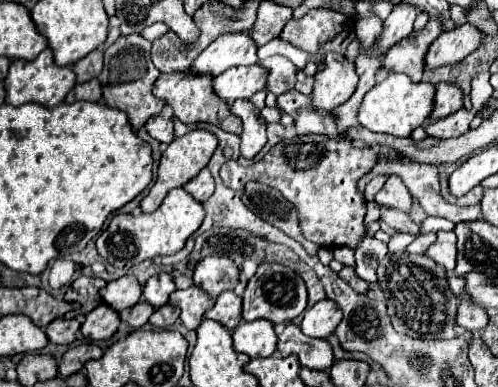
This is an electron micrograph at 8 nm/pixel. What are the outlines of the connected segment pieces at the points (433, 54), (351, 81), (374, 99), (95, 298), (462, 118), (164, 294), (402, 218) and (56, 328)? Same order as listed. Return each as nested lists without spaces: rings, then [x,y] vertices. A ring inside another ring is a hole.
[[[466,23],[456,27],[450,33],[442,33],[436,37],[436,41],[428,47],[424,69],[436,69],[442,65],[452,65],[474,53],[480,45],[480,29]]]
[[[328,53],[324,71],[314,75],[314,93],[312,107],[316,111],[330,113],[334,107],[342,105],[352,97],[358,85],[356,67],[342,55]]]
[[[390,73],[384,81],[376,83],[362,99],[358,109],[358,123],[372,133],[388,133],[394,137],[410,137],[434,109],[434,85],[414,83],[404,73]]]
[[[78,277],[66,291],[64,299],[68,303],[80,303],[80,313],[86,315],[100,303],[98,291],[106,285],[106,281],[98,277]]]
[[[460,109],[460,111],[452,113],[450,117],[444,117],[434,123],[426,123],[426,133],[428,133],[428,137],[438,137],[438,139],[460,137],[470,129],[472,117],[474,117],[472,111]]]
[[[158,273],[158,275],[150,277],[148,283],[144,285],[142,297],[144,297],[144,301],[148,301],[152,307],[158,309],[168,303],[168,297],[172,291],[176,291],[172,277],[168,273]]]
[[[380,207],[382,211],[382,219],[392,227],[396,229],[398,233],[412,233],[412,235],[420,235],[420,225],[414,223],[410,219],[410,215],[402,213],[402,211],[394,211],[394,209],[388,209],[388,207]]]
[[[54,319],[48,327],[46,327],[46,337],[50,343],[72,343],[76,339],[76,331],[80,329],[80,323],[76,319]]]

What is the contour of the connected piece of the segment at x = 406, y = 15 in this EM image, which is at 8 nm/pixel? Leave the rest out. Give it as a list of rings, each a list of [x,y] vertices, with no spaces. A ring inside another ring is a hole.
[[[398,3],[394,7],[394,11],[388,15],[388,19],[384,21],[384,31],[380,33],[380,37],[376,39],[376,47],[380,51],[380,55],[384,57],[384,53],[396,45],[398,41],[410,37],[412,33],[412,23],[416,19],[416,9],[412,5],[406,3]]]

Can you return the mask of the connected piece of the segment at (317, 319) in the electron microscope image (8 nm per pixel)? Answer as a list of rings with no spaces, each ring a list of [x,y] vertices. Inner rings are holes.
[[[324,299],[324,301],[318,301],[312,309],[304,311],[300,329],[308,337],[326,339],[328,335],[334,333],[340,321],[342,321],[342,311],[338,309],[338,305],[330,299]]]

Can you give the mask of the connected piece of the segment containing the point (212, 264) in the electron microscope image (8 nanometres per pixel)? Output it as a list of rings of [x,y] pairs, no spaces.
[[[212,255],[212,257],[204,257],[196,265],[194,283],[216,299],[222,291],[234,289],[238,285],[238,275],[240,271],[230,257]]]

